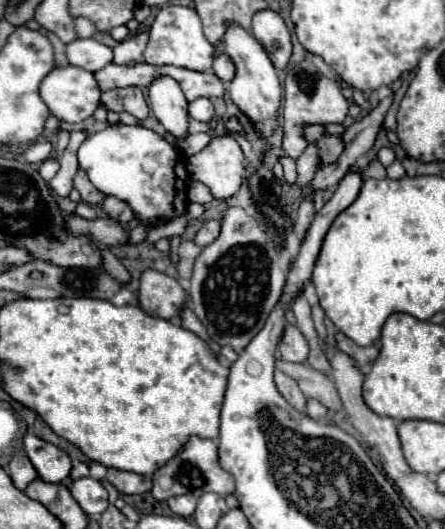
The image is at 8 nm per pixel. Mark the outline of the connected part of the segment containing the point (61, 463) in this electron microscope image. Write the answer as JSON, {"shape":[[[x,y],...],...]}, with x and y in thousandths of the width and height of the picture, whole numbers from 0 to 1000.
{"shape":[[[58,822],[54,849],[94,909],[135,913],[139,905],[148,905],[157,898],[157,887],[162,887],[157,864],[148,853],[130,849],[126,841],[108,837],[81,822]]]}

